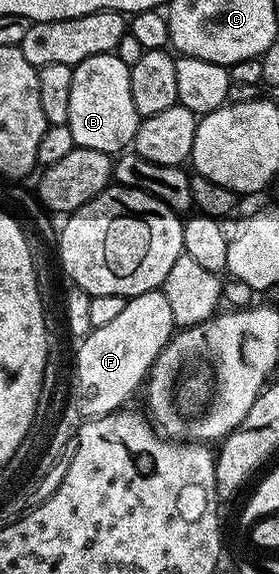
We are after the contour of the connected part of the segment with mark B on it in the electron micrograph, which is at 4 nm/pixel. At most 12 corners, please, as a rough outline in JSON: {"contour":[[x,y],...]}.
{"contour":[[112,52],[75,65],[68,125],[78,148],[121,154],[139,117]]}

